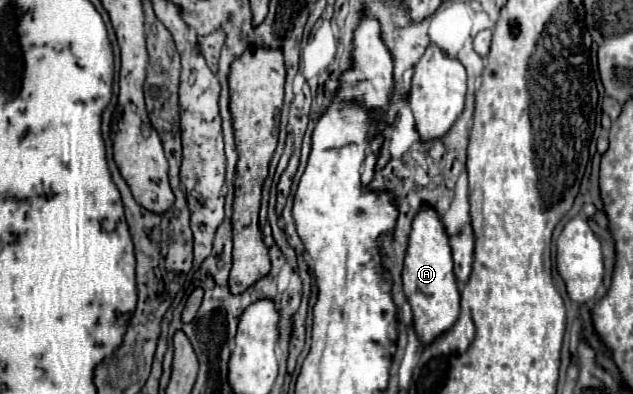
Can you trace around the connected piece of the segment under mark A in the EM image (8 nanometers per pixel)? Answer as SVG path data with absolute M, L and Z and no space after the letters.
M428 203L420 207L420 211L412 221L402 281L404 281L404 293L414 313L414 329L422 343L432 343L438 335L446 333L456 323L460 313L460 293L454 277L450 237L436 209Z

